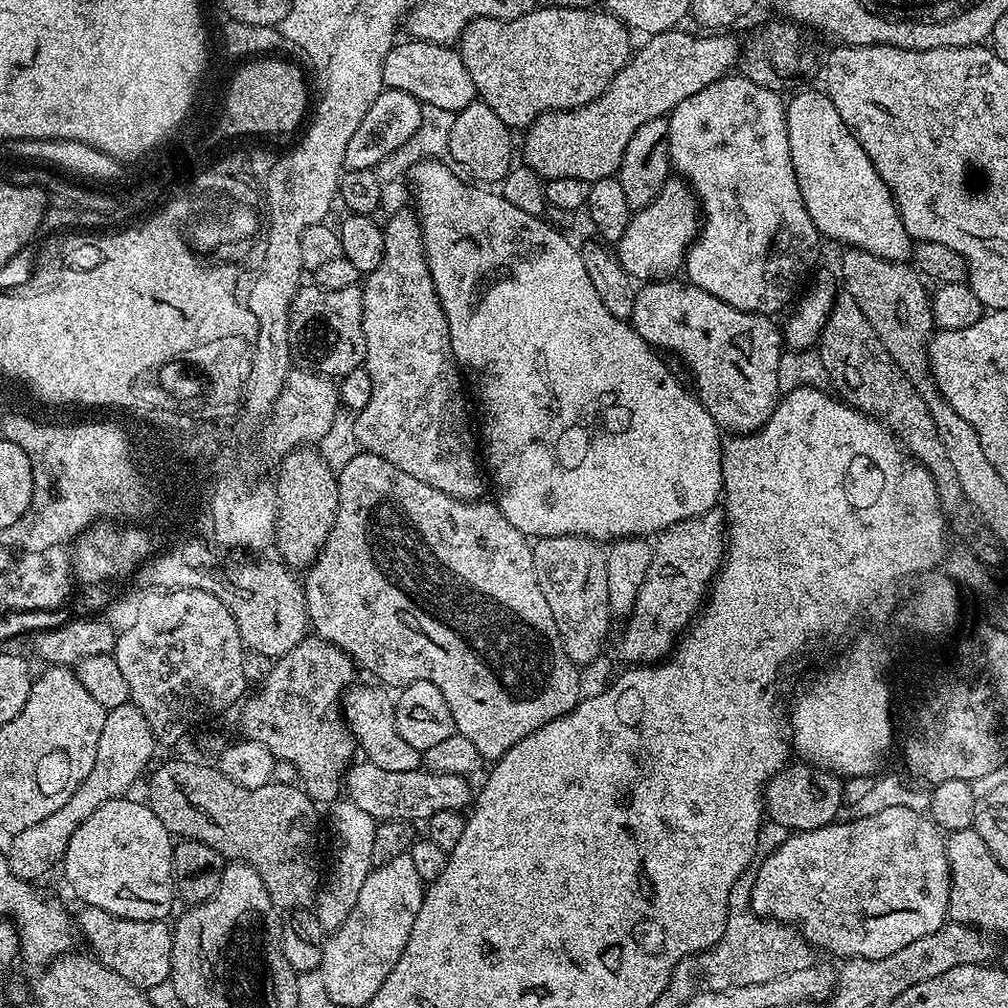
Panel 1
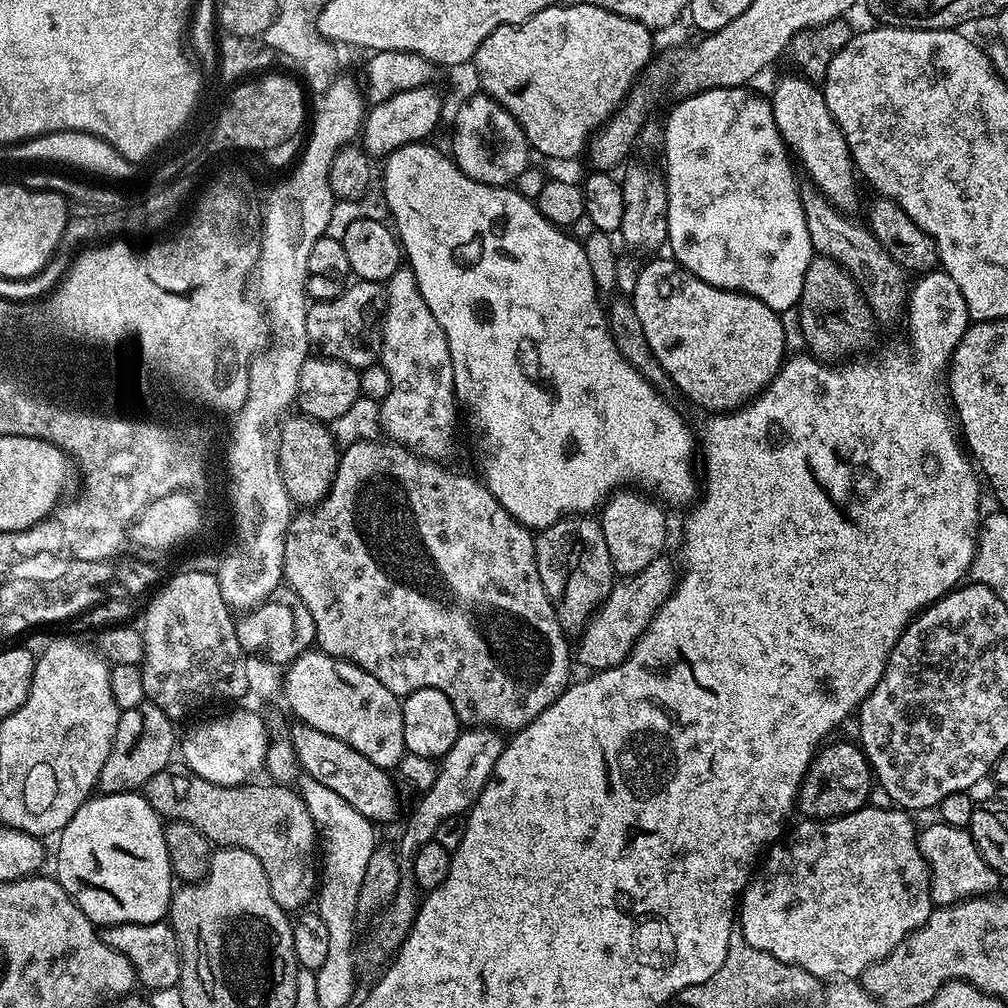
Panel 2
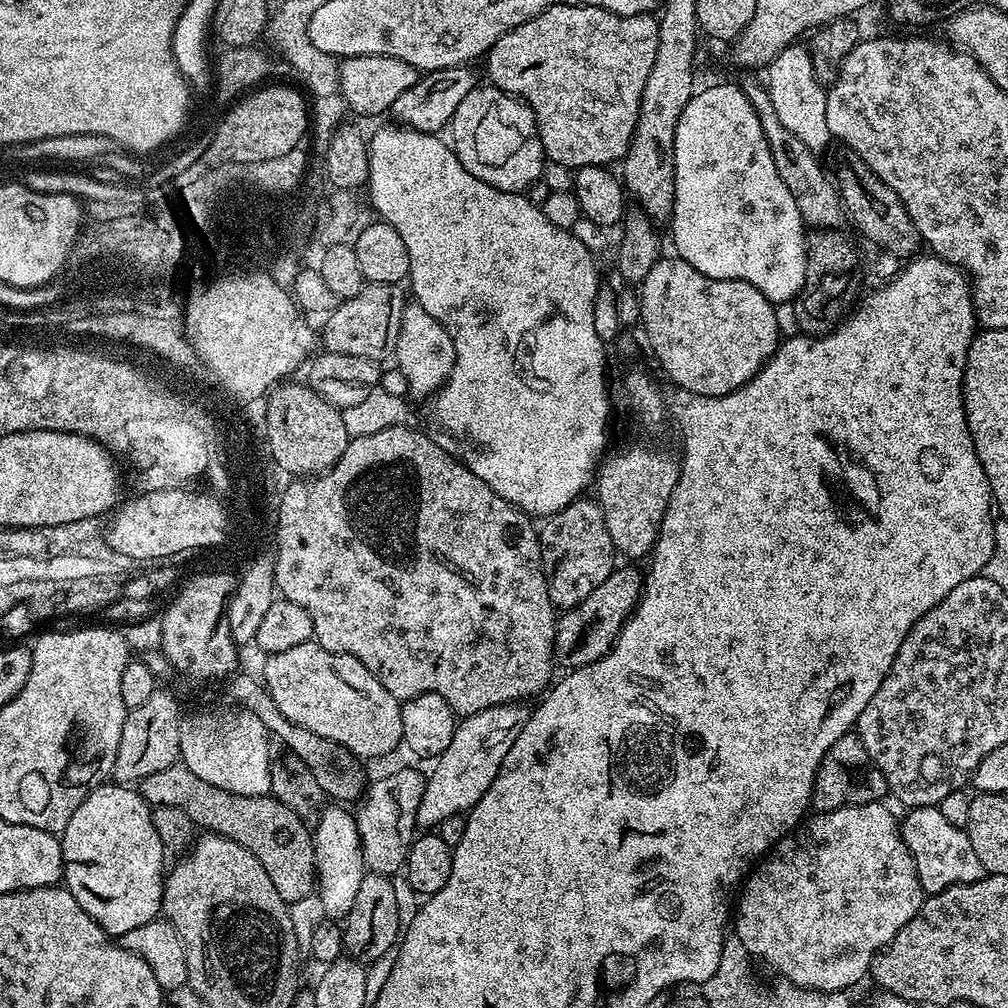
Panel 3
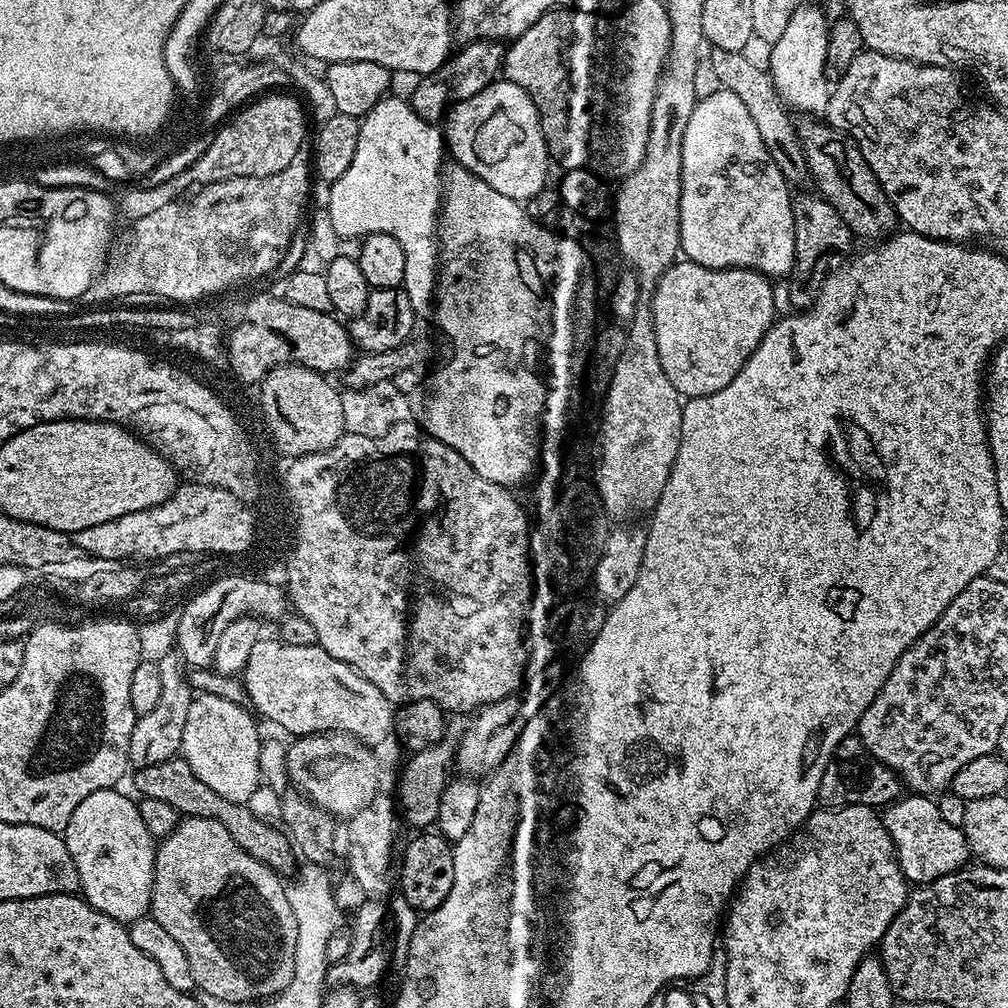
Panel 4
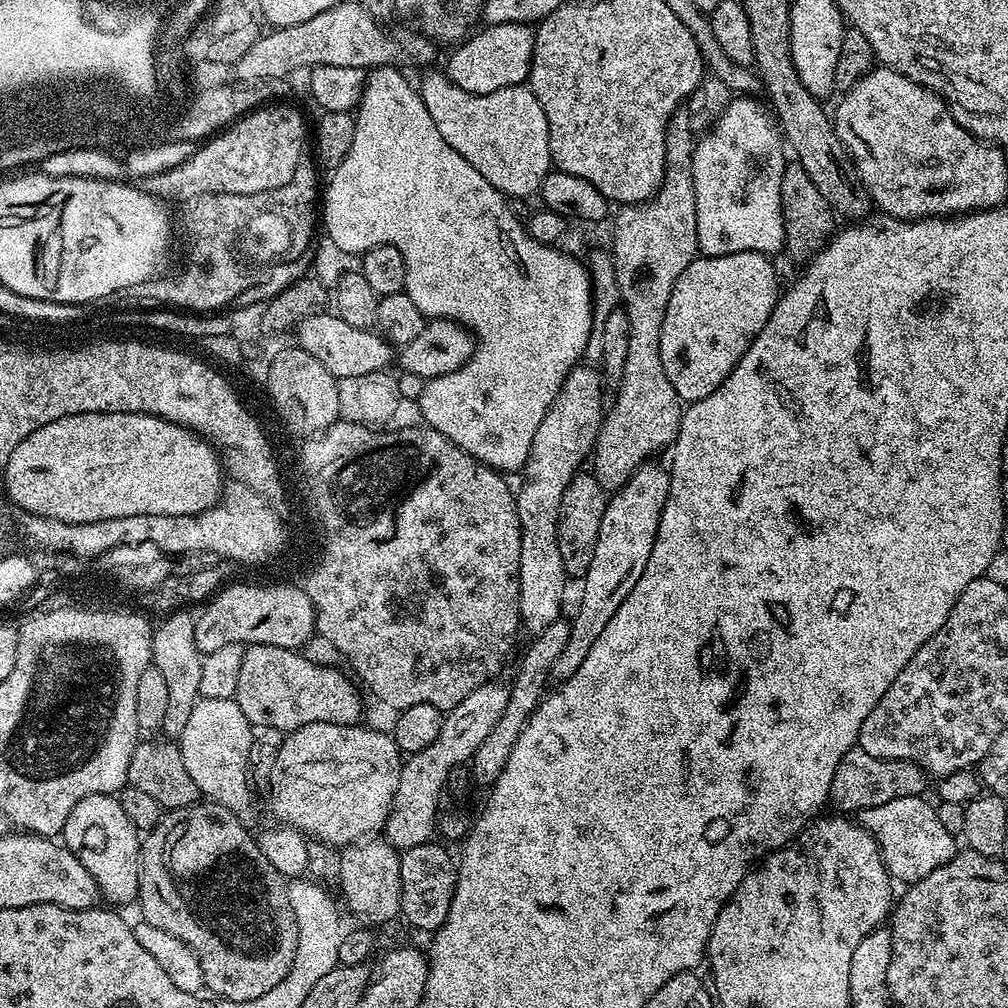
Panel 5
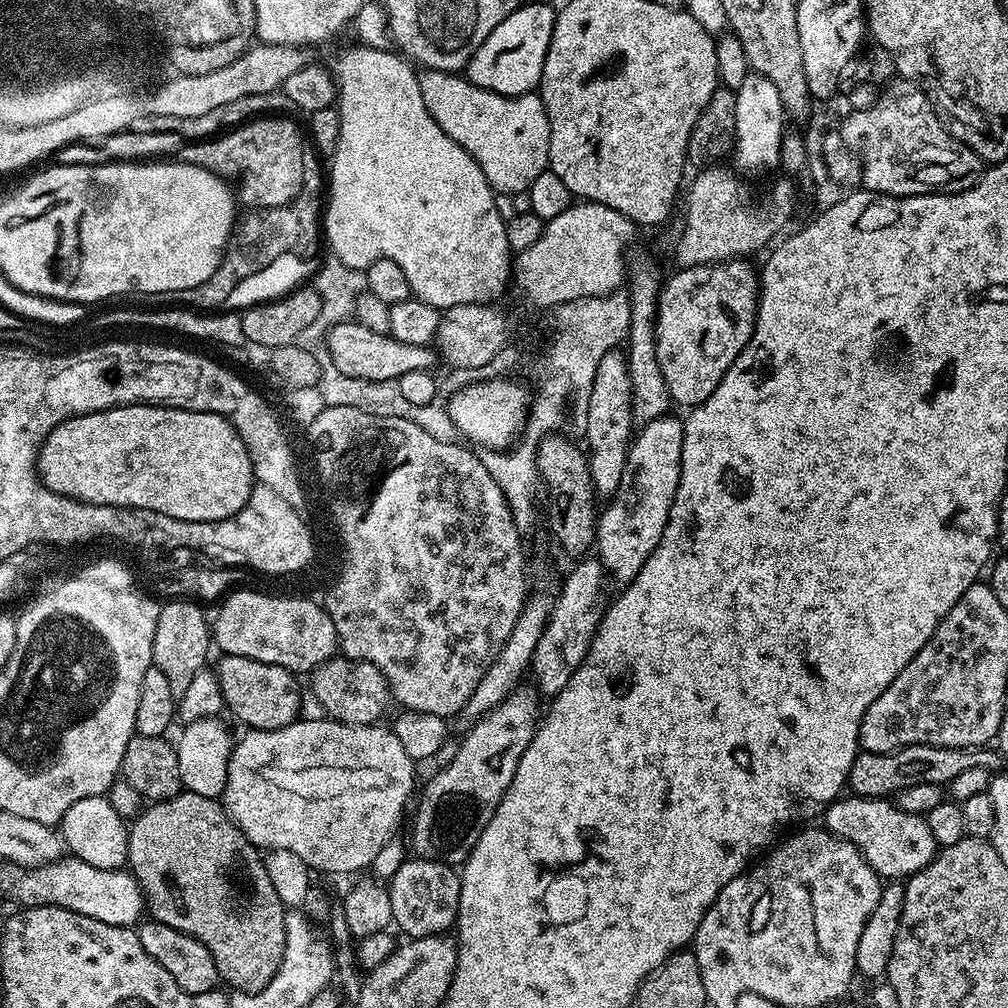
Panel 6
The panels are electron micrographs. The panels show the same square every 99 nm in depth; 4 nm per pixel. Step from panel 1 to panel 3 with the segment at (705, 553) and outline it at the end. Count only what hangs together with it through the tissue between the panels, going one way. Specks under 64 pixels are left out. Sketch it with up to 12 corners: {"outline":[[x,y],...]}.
{"outline":[[617,567],[559,613],[554,660],[598,662],[636,610],[644,576]]}

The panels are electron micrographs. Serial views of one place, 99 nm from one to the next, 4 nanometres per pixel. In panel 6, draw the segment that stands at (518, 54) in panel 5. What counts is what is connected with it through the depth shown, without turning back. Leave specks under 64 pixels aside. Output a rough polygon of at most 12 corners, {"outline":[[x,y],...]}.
{"outline":[[526,2],[474,50],[466,79],[503,96],[540,86],[556,12]]}

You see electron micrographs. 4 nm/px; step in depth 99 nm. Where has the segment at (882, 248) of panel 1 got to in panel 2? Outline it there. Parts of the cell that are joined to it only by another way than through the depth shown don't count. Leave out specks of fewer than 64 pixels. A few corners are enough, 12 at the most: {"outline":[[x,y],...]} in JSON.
{"outline":[[813,81],[770,95],[774,122],[805,177],[837,209],[856,204],[846,138]]}

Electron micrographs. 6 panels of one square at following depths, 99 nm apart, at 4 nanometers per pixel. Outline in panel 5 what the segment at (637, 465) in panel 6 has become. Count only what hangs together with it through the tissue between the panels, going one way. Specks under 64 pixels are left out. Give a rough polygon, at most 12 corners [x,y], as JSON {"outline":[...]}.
{"outline":[[669,471],[607,499],[580,608],[549,675],[567,681],[649,562]]}

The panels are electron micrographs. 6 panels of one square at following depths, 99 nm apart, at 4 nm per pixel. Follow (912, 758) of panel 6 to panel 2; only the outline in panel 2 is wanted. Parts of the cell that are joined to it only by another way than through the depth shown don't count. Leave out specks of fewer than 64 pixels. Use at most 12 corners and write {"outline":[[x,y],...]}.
{"outline":[[828,744],[800,783],[798,812],[833,820],[869,803],[864,749]]}

